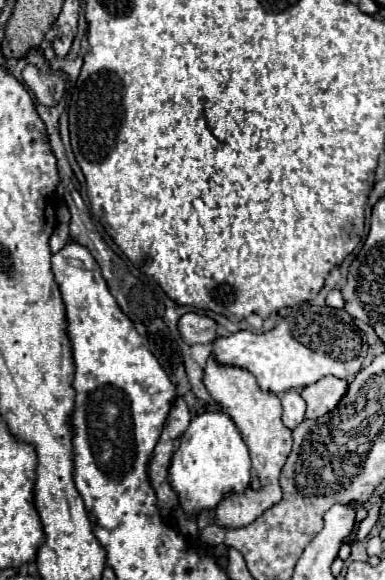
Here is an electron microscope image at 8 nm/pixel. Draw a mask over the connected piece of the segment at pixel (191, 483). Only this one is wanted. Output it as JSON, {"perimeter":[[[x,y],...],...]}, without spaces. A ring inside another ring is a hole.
{"perimeter":[[[225,413],[197,415],[183,433],[179,449],[169,463],[169,485],[177,493],[181,509],[189,517],[201,511],[213,511],[225,495],[243,493],[251,481],[251,459],[245,441],[241,439],[235,423]]]}

